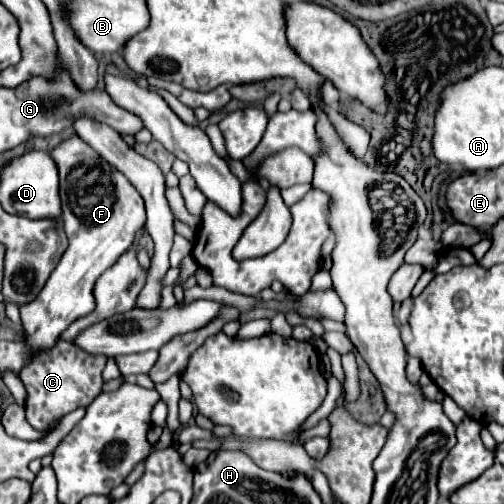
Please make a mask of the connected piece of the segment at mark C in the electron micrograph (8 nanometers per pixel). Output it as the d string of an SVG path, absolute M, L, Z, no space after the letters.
M57 340L55 348L35 352L35 356L19 372L19 378L23 380L27 390L27 422L31 422L35 430L47 432L61 416L77 408L87 408L103 392L101 374L105 362L105 356L91 356L65 340Z

